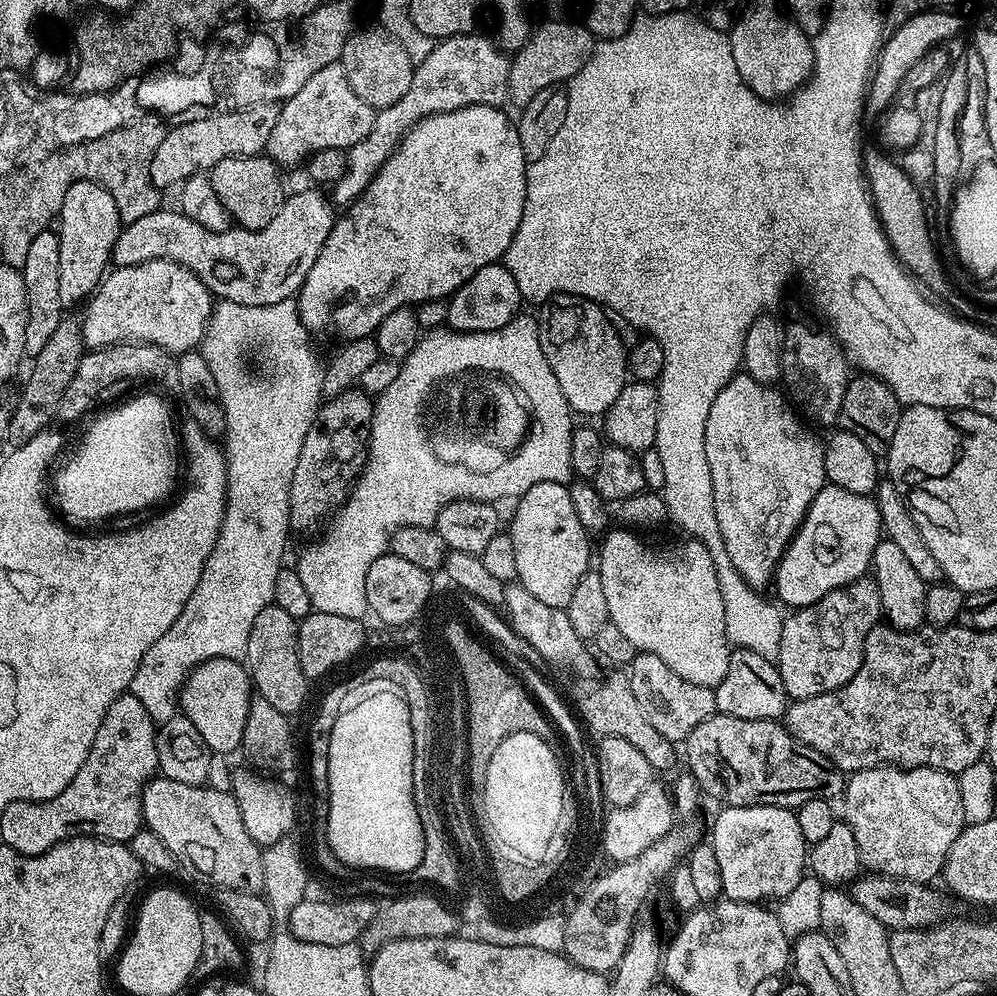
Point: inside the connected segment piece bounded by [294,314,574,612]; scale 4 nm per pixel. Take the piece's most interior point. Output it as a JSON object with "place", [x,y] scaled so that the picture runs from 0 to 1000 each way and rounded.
{"place":[473,418]}

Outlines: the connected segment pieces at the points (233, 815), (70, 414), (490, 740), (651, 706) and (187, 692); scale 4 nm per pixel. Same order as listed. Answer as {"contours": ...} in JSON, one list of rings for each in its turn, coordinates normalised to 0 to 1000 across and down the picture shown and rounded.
{"contours":[[[[157,778],[148,784],[142,797],[143,826],[178,861],[182,868],[190,867],[201,880],[206,880],[218,893],[230,892],[240,896],[264,897],[265,879],[263,878],[263,861],[265,856],[262,848],[251,841],[251,833],[247,833],[247,825],[243,825],[243,813],[239,813],[239,805],[232,795],[215,793],[200,787],[175,785],[171,781]]],[[[114,345],[110,349],[98,349],[85,352],[78,363],[78,371],[70,388],[66,388],[66,396],[62,396],[59,421],[76,422],[84,414],[84,406],[92,406],[99,400],[100,394],[120,386],[123,382],[157,382],[165,386],[175,396],[181,394],[179,384],[178,358],[164,349],[153,345]]],[[[468,626],[461,631],[449,631],[449,639],[453,639],[453,647],[457,647],[457,655],[469,683],[474,726],[473,779],[476,779],[477,788],[480,788],[487,785],[487,773],[491,769],[491,761],[495,761],[495,753],[499,753],[499,749],[504,749],[512,737],[537,735],[549,747],[557,748],[560,735],[537,699],[527,690],[525,682],[519,677],[517,679],[504,664],[497,663],[496,657],[488,655],[471,635]]],[[[639,655],[634,666],[629,668],[628,678],[636,693],[636,701],[640,701],[640,709],[648,713],[648,721],[656,725],[656,733],[675,745],[690,742],[692,733],[708,725],[708,721],[719,718],[718,697],[715,692],[700,689],[696,685],[688,685],[688,681],[680,681],[664,661],[651,655]]],[[[215,661],[203,665],[189,679],[189,684],[181,692],[179,700],[180,714],[203,737],[203,745],[215,757],[230,757],[229,755],[238,754],[243,745],[243,733],[247,733],[249,719],[253,716],[253,704],[255,702],[255,692],[253,689],[253,680],[249,678],[248,670],[240,663],[231,661]]]]}

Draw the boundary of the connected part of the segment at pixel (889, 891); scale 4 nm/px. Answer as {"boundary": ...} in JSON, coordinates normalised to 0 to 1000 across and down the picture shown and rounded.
{"boundary":[[[871,876],[860,881],[851,896],[867,914],[876,918],[877,922],[894,935],[932,932],[946,927],[952,919],[952,901],[945,894],[944,897],[935,893],[934,889],[918,887],[915,884],[897,883],[895,880]]]}

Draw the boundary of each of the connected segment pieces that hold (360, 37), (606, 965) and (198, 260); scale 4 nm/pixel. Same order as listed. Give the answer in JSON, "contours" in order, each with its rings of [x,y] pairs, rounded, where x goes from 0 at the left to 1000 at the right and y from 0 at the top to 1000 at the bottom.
{"contours":[[[[380,27],[369,28],[366,32],[354,31],[339,63],[347,70],[351,90],[355,90],[355,94],[359,94],[359,98],[363,98],[363,102],[370,104],[374,110],[395,106],[395,102],[411,90],[415,63],[404,46]]],[[[694,831],[687,835],[675,833],[662,839],[640,861],[621,864],[602,877],[594,887],[583,895],[581,904],[573,909],[566,930],[565,959],[573,968],[584,970],[584,974],[613,978],[624,966],[624,958],[632,946],[636,929],[643,919],[642,911],[654,896],[654,891],[677,869],[687,862],[700,839]]],[[[313,192],[317,193],[297,193],[294,197],[292,194],[279,215],[275,215],[275,219],[271,219],[271,223],[258,233],[240,227],[234,227],[230,233],[216,233],[207,231],[207,227],[199,227],[195,219],[187,219],[187,215],[180,211],[151,213],[146,215],[146,219],[138,219],[138,223],[130,223],[121,228],[120,238],[114,243],[111,264],[121,269],[138,267],[151,261],[174,261],[195,274],[213,292],[214,298],[243,303],[243,307],[271,307],[275,303],[292,301],[307,283],[311,267],[315,267],[327,239],[333,234],[333,226],[339,220],[338,214],[333,214],[334,202],[326,194],[326,198],[321,194],[324,192]]]]}

